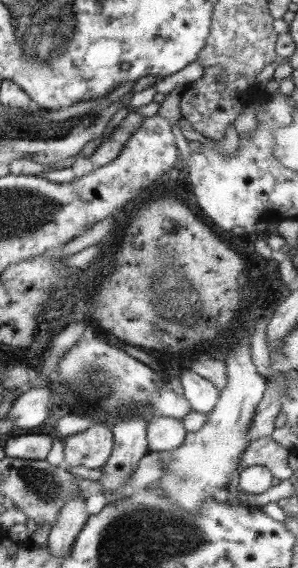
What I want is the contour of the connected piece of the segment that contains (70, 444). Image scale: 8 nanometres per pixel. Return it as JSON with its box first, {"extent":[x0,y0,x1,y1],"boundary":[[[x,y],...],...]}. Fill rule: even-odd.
{"extent":[62,420,113,469],"boundary":[[[98,420],[86,431],[65,437],[62,441],[63,465],[82,465],[88,469],[102,467],[113,448],[113,433]]]}

